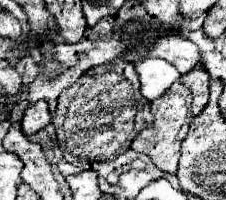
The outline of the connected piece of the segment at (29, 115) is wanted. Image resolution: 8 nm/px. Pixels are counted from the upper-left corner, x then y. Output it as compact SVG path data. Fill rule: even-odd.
M37 101L35 105L29 105L25 109L21 129L23 129L25 135L31 135L31 133L37 133L39 129L43 129L49 123L51 123L51 113L49 113L47 101Z

